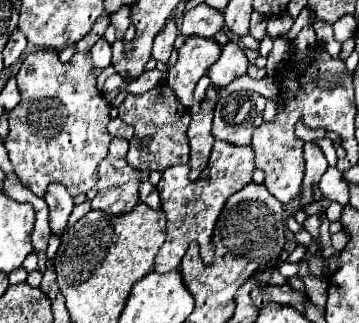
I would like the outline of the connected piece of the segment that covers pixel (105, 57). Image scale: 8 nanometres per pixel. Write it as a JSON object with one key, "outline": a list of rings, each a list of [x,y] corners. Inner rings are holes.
{"outline":[[[98,39],[94,43],[94,47],[90,49],[90,55],[92,55],[92,61],[94,61],[94,67],[98,69],[104,69],[110,65],[110,57],[112,57],[112,47],[108,41],[104,39]]]}

